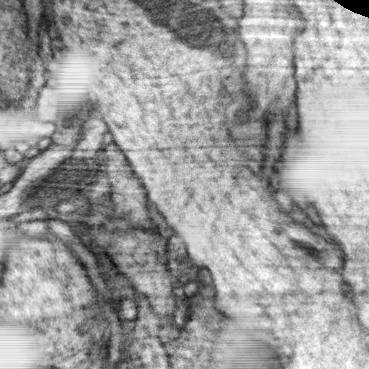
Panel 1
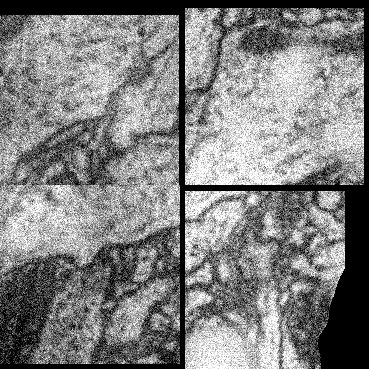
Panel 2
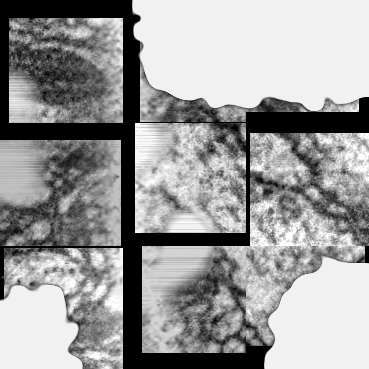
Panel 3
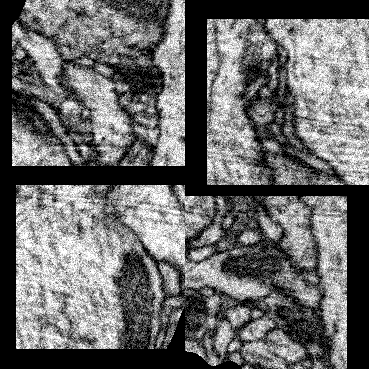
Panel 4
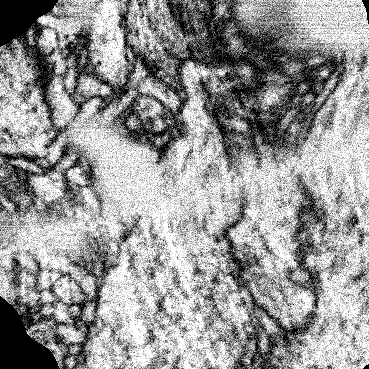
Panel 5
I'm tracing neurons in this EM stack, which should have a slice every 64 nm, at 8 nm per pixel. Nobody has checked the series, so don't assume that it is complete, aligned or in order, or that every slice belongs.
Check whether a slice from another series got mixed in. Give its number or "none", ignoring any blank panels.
none

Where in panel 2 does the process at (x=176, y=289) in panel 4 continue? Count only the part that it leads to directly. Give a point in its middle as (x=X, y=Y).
(x=231, y=13)

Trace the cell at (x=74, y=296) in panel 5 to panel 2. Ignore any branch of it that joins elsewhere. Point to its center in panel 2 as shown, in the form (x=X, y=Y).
(x=328, y=195)

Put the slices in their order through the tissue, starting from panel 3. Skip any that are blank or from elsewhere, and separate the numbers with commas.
3, 5, 2, 4, 1

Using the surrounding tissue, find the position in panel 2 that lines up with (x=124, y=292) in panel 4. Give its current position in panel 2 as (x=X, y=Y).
(x=255, y=55)

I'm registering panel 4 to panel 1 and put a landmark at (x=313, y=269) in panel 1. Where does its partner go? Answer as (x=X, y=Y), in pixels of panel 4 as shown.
(x=247, y=55)

